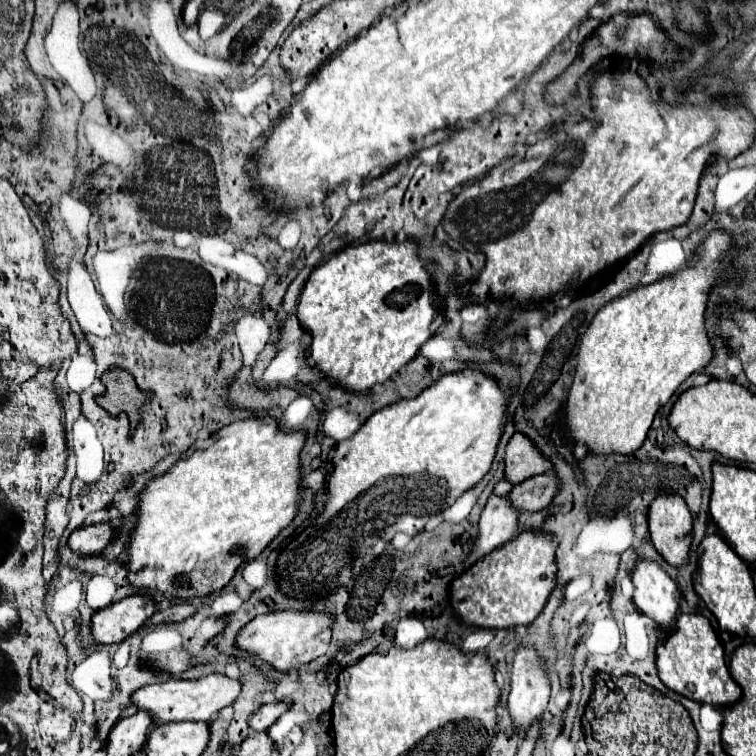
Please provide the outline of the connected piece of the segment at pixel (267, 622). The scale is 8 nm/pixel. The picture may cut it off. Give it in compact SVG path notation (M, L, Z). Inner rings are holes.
M284 609L284 611L272 611L266 615L260 615L252 619L238 635L238 647L258 655L278 671L288 671L292 667L300 667L304 663L310 663L312 659L326 653L332 637L332 621L334 615L328 611L296 611L296 609Z

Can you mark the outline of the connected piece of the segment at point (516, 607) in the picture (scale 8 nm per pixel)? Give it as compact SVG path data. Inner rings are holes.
M524 529L508 543L472 563L452 583L454 613L478 627L514 627L530 625L544 609L556 581L558 537L544 529Z

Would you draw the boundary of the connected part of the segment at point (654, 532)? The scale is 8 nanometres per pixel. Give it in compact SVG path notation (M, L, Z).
M660 495L648 511L650 541L656 551L672 565L688 563L692 545L692 513L680 495Z

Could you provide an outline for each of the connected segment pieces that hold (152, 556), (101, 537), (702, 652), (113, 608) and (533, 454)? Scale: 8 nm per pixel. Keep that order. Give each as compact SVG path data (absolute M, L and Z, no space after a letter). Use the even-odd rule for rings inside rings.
M250 417L230 423L206 441L194 441L166 475L156 477L140 495L138 525L128 545L128 581L146 591L170 593L178 601L220 591L250 557L256 559L300 511L300 451L306 431L284 433L274 417Z
M96 523L76 529L70 535L68 543L76 553L94 555L100 553L112 539L114 539L114 527L110 523Z
M682 613L676 619L674 631L668 631L664 641L660 641L656 649L656 667L662 683L668 689L692 701L724 709L738 703L742 697L740 685L732 679L728 671L724 647L720 645L710 621L704 615Z
M130 595L116 601L92 617L92 635L98 643L122 643L130 633L138 631L156 611L156 601L150 595Z
M514 433L514 437L506 445L506 479L514 485L524 479L540 473L554 471L554 463L524 437L524 433Z

